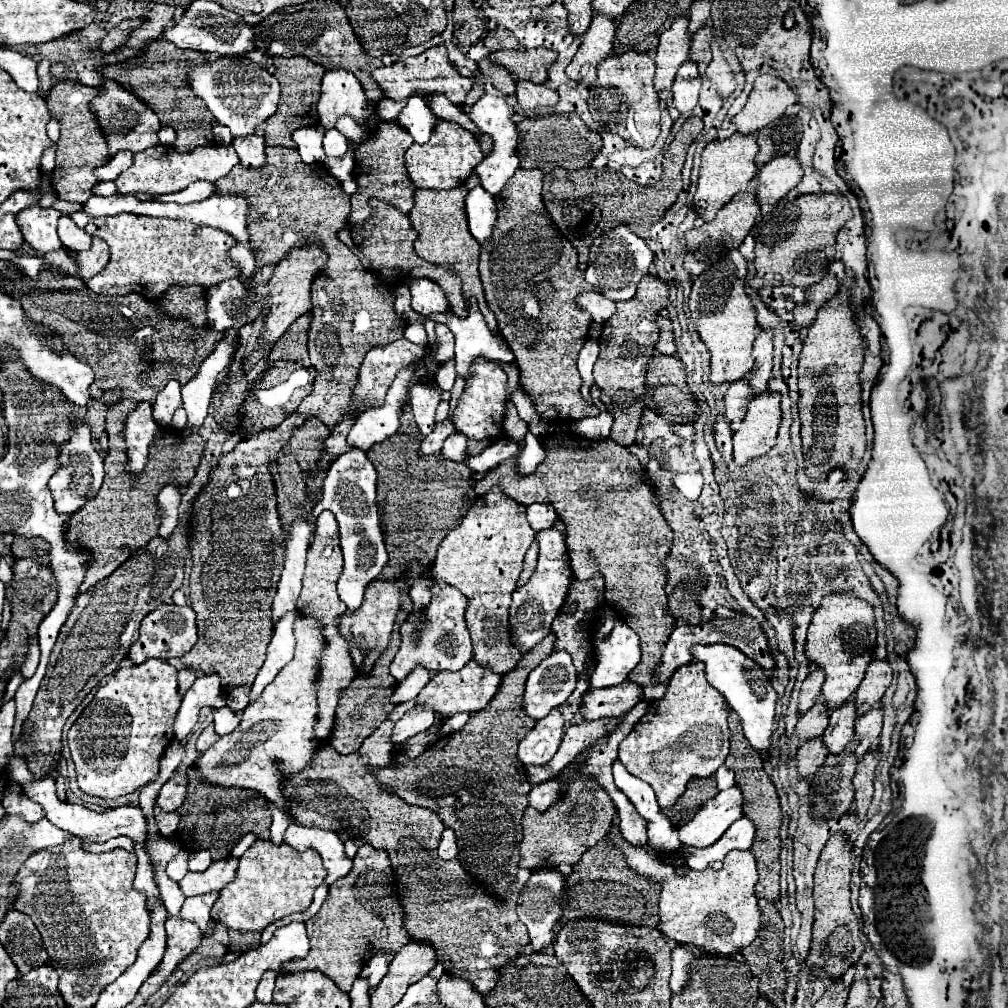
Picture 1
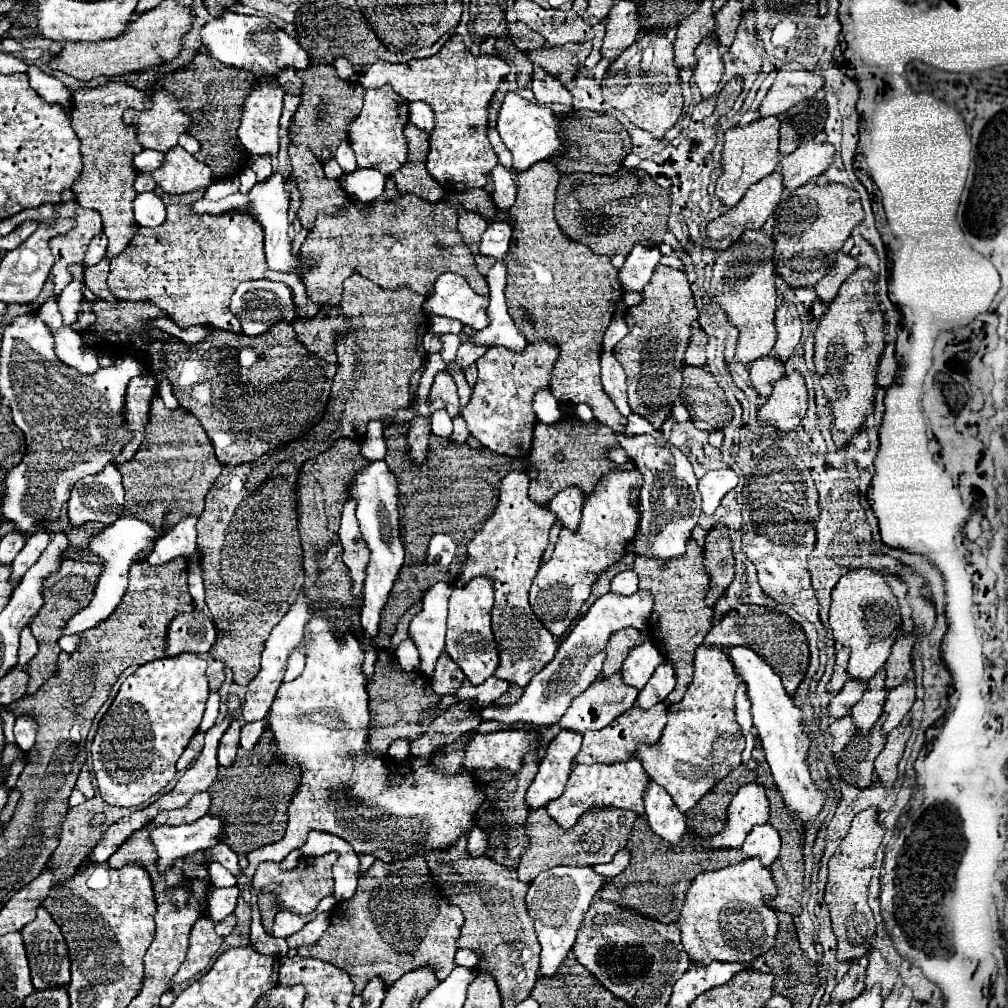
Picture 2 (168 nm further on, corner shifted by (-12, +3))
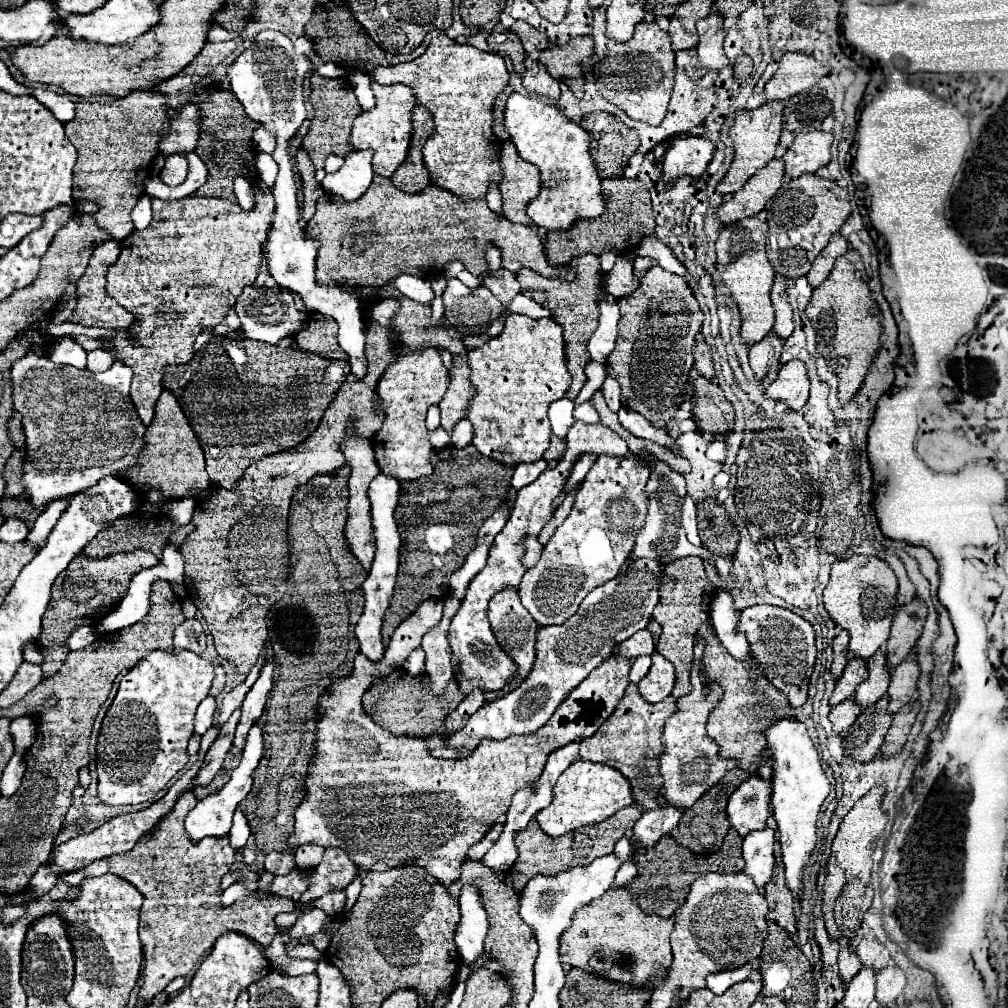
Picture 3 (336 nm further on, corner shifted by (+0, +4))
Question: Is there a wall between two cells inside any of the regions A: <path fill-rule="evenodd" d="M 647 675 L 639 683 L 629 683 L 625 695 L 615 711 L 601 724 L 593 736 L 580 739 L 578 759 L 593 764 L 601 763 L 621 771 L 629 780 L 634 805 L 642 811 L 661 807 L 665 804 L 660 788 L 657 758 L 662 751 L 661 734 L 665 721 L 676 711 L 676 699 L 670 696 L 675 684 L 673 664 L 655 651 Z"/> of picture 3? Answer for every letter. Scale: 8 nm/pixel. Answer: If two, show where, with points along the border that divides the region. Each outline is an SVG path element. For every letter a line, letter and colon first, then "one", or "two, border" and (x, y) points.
A: two, border (637, 683), (638, 693), (649, 702), (656, 702), (667, 695), (669, 696)

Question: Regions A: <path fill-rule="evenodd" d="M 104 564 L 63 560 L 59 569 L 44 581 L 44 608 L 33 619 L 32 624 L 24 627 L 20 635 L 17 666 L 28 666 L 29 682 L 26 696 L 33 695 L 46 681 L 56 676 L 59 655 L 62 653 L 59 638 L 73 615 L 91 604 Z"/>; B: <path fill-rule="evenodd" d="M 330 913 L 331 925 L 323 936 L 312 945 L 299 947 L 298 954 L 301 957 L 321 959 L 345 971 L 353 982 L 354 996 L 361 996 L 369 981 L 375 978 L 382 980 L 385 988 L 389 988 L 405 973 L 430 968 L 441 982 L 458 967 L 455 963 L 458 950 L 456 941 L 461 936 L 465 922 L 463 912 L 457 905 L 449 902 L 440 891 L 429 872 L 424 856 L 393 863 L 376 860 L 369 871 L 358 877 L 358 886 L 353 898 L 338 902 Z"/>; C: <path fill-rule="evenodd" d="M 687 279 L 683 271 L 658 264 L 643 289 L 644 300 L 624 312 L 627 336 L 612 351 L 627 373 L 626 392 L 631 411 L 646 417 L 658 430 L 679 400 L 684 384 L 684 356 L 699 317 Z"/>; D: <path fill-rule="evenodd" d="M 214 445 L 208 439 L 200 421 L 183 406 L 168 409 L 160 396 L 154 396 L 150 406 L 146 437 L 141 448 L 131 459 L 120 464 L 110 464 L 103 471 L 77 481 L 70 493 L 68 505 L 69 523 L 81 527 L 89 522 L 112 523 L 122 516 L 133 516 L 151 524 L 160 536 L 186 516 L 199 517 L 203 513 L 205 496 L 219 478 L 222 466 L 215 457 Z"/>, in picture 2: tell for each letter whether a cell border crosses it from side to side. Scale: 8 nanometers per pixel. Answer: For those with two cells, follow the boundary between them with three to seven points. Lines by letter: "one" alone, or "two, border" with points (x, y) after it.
A: two, border (30, 626), (30, 631), (37, 642), (37, 651), (26, 663), (27, 665)
B: one
C: one
D: two, border (116, 464), (115, 466), (121, 475), (123, 485), (123, 515)

